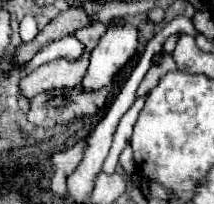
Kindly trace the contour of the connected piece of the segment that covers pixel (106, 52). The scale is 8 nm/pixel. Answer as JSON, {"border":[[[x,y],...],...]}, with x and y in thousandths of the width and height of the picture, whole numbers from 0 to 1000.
{"border":[[[505,113],[495,162],[421,270],[421,328],[383,387],[393,436],[467,436],[514,417],[533,368],[626,270],[636,221],[636,142],[607,113]]]}

